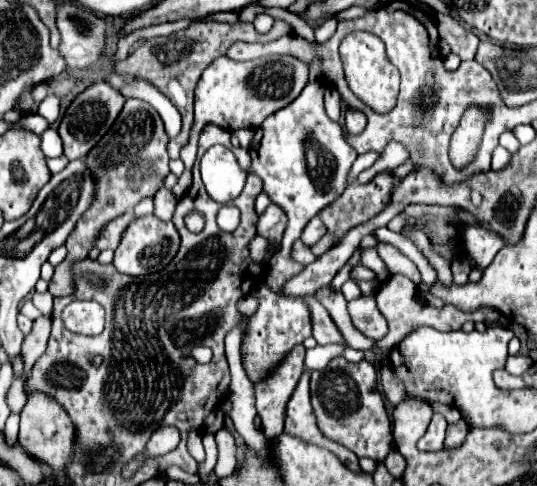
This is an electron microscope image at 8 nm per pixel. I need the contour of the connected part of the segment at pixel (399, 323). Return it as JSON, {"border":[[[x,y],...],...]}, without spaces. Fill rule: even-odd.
{"border":[[[390,275],[388,281],[380,283],[380,287],[376,291],[376,305],[378,305],[380,313],[386,317],[388,324],[388,333],[377,342],[376,349],[374,349],[374,353],[380,362],[382,362],[382,351],[392,349],[410,331],[414,331],[420,325],[430,325],[430,327],[434,327],[434,329],[439,331],[453,331],[459,330],[466,321],[474,321],[474,323],[482,321],[482,323],[492,325],[500,317],[500,313],[492,311],[490,307],[482,307],[480,311],[474,311],[474,313],[464,313],[464,311],[456,309],[451,304],[445,305],[444,309],[436,309],[436,307],[428,305],[428,303],[420,303],[420,301],[416,301],[416,285],[408,277],[404,277],[404,275]]]}

